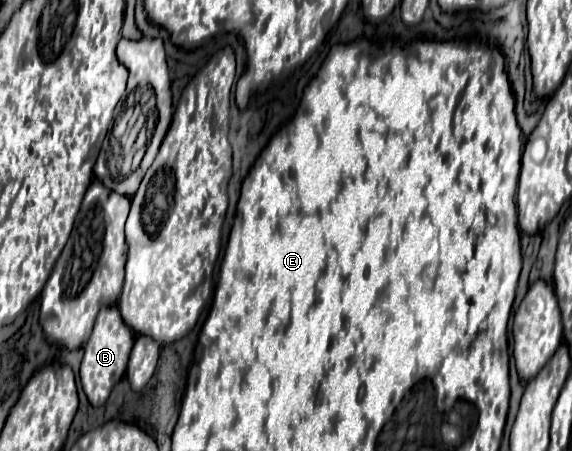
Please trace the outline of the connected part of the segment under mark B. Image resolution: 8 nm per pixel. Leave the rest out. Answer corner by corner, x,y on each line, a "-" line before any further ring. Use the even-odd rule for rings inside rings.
107,306
105,310
101,310
101,314
97,316
93,334
91,334
89,342
85,344
85,356
81,362
81,384
83,384
83,390
85,390
91,406
95,406
95,408
103,406
107,402
113,386
123,378
133,342
135,342
135,334
133,334
133,330
129,330
129,326
125,326
117,306

